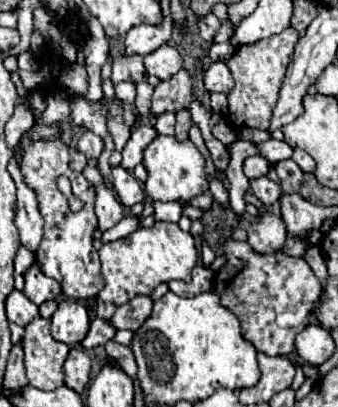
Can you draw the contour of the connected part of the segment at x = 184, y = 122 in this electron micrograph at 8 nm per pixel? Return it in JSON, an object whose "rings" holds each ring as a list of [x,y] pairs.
{"rings":[[[179,110],[177,112],[177,124],[175,124],[175,138],[189,138],[187,132],[189,132],[189,126],[191,126],[191,118],[189,118],[189,112],[187,110]]]}

